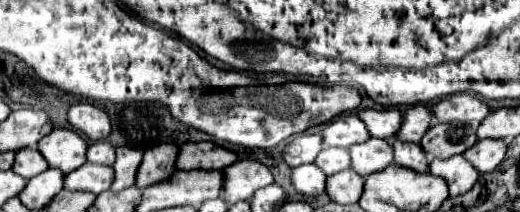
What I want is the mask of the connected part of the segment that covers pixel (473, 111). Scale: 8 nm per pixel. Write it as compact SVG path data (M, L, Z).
M469 93L451 95L439 101L431 107L433 117L437 121L483 121L489 115L487 103L483 103L479 97L473 97Z

